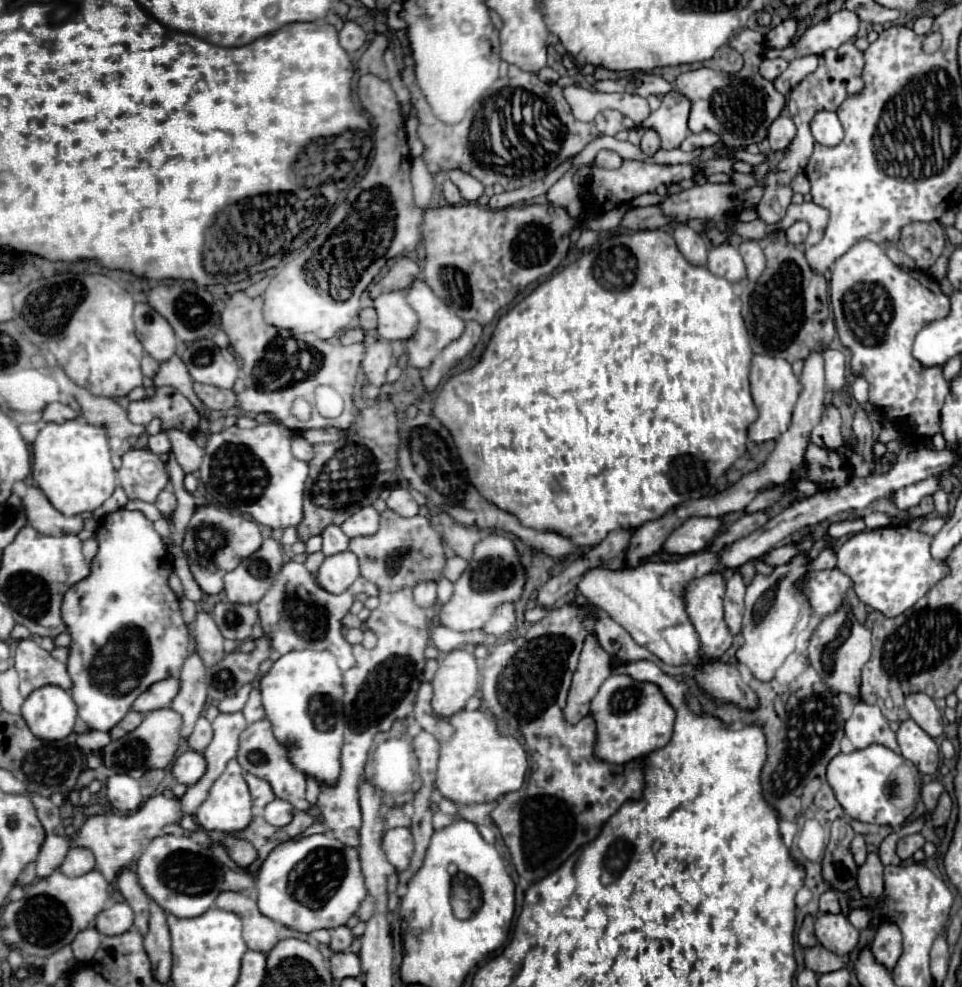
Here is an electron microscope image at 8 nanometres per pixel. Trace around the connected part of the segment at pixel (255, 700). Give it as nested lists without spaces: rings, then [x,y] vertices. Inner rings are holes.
[[[253,686],[251,694],[249,694],[249,700],[243,708],[243,716],[249,724],[257,722],[257,720],[263,720],[265,718],[265,712],[263,712],[263,706],[261,706],[261,692],[259,692],[259,686]]]

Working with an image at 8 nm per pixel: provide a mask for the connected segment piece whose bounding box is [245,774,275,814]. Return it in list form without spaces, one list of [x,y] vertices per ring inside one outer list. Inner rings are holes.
[[[245,774],[245,780],[249,784],[249,792],[251,792],[251,800],[253,800],[253,812],[261,814],[263,808],[271,800],[275,800],[275,796],[271,792],[271,786],[265,780],[261,780],[261,778],[253,776],[253,774]]]

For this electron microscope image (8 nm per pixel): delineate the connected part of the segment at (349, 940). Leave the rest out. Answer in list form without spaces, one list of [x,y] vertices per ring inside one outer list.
[[[339,926],[339,928],[331,930],[331,944],[329,944],[329,948],[333,952],[345,952],[353,944],[353,940],[355,940],[355,936],[353,936],[351,928]]]

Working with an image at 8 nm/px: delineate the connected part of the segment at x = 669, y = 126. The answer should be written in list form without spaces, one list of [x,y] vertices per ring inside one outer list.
[[[671,90],[671,94],[663,96],[661,106],[655,112],[651,112],[651,116],[643,124],[633,124],[631,128],[655,130],[661,138],[661,148],[675,150],[689,134],[687,128],[689,110],[691,110],[689,100],[677,90]]]

